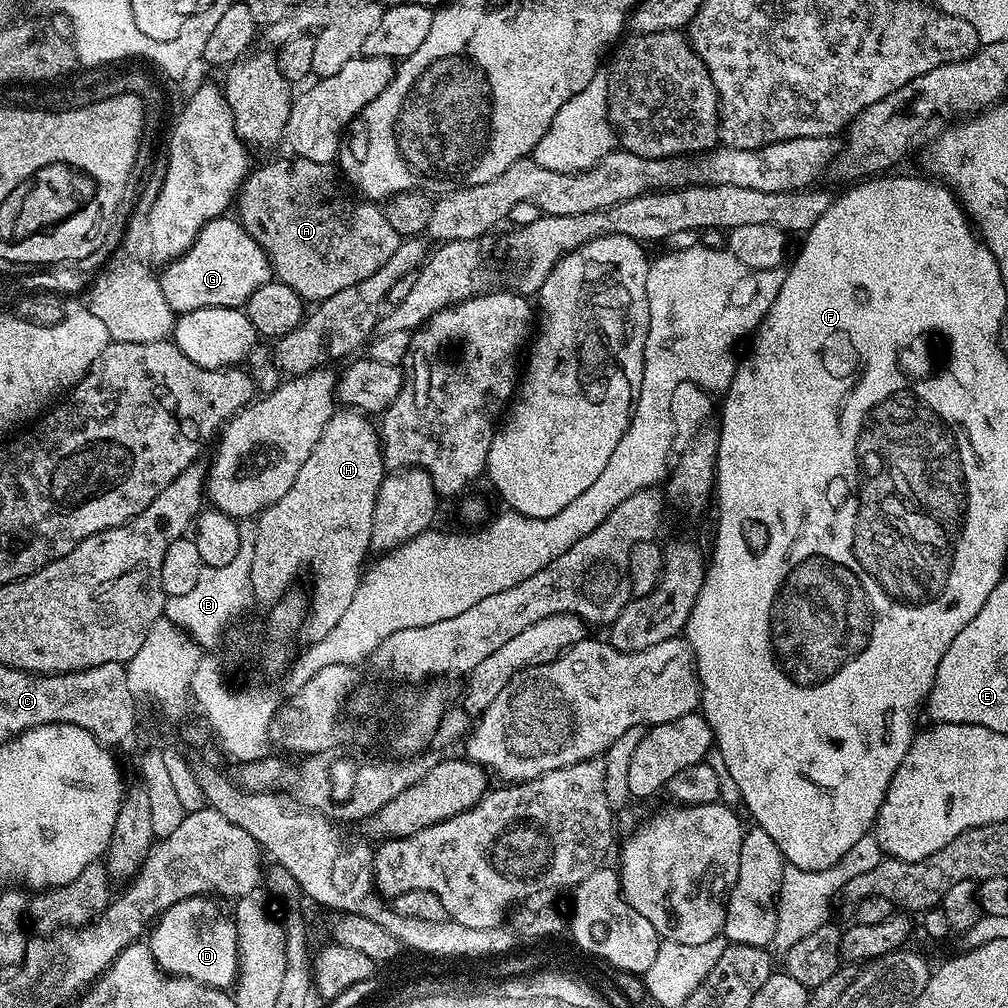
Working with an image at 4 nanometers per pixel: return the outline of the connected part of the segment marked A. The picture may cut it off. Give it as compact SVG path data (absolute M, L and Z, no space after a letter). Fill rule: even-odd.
M292 156L287 159L272 160L269 164L262 165L261 168L253 167L249 171L247 178L244 179L244 185L240 188L238 219L250 234L250 238L254 238L254 242L268 256L268 262L275 279L285 283L286 286L290 286L291 290L296 291L304 302L310 302L310 300L312 300L311 302L319 302L338 294L338 290L346 290L346 286L354 286L354 282L362 282L366 278L370 278L370 274L374 274L379 268L386 266L386 262L390 262L390 254L394 254L394 250L398 250L402 237L394 230L394 226L390 226L390 222L386 222L386 214L379 203L367 198L351 200L348 196L336 196L336 176L338 177L338 172L332 164L315 164L301 156Z

